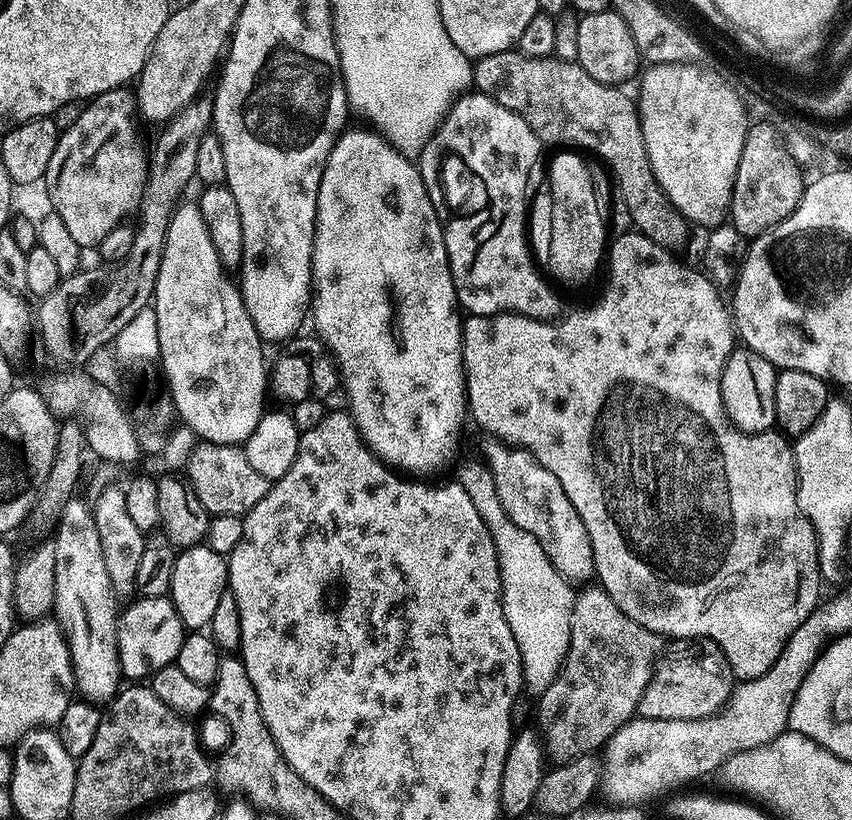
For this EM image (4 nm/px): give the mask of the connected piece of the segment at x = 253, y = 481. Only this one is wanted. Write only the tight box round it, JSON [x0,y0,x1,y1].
[186,443,270,517]

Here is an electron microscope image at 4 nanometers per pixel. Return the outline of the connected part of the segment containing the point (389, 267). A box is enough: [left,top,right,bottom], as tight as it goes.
[310,128,466,474]

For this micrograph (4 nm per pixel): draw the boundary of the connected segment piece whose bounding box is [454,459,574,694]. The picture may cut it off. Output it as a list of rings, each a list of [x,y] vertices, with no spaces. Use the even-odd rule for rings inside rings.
[[[476,460],[458,465],[454,480],[462,486],[462,490],[466,490],[466,494],[470,494],[470,502],[474,502],[478,514],[482,514],[494,538],[496,553],[500,556],[504,613],[506,622],[510,622],[510,634],[514,634],[514,642],[518,642],[520,661],[524,667],[524,683],[527,691],[543,694],[555,682],[568,653],[574,588],[562,574],[558,574],[558,570],[554,570],[538,538],[522,530],[522,526],[514,526],[514,522],[510,522],[506,510],[502,510],[502,502],[487,464]]]

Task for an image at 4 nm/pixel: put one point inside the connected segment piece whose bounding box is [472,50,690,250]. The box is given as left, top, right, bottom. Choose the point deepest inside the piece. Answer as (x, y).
(560, 102)

